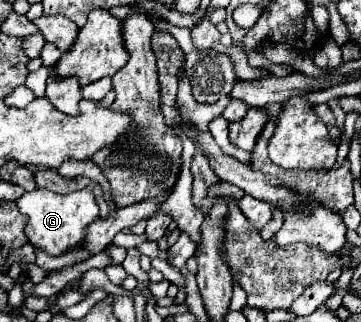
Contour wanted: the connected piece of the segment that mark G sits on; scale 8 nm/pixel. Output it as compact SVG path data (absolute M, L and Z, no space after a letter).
M35 190L27 192L17 200L17 206L23 216L27 216L25 236L27 242L49 256L61 256L65 252L77 250L85 244L87 226L93 224L99 218L99 206L95 202L95 196L91 190L79 190L67 196L55 194L51 190Z

